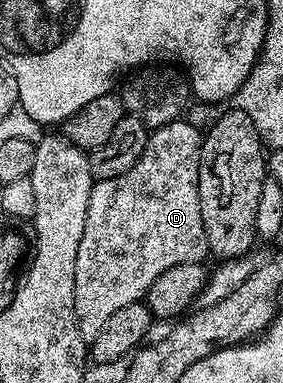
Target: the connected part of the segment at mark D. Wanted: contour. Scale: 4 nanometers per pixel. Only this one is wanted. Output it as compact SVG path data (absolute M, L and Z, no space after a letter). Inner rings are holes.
M185 118L177 119L163 127L156 127L150 131L150 139L146 142L144 153L128 173L111 179L100 179L95 182L92 193L88 197L88 217L84 221L84 237L80 237L80 249L76 249L76 289L74 290L74 304L76 305L76 321L80 329L80 337L87 345L93 343L100 329L104 329L104 321L116 313L116 309L124 309L124 305L139 302L145 296L146 290L164 273L164 269L172 269L172 265L181 263L197 263L205 260L208 255L206 238L204 237L204 221L200 217L200 197L198 196L198 158L202 152L203 132L193 127L193 122L186 123Z

